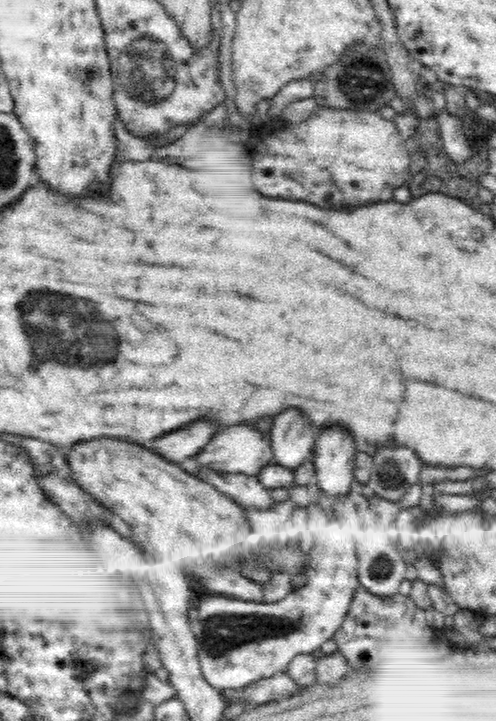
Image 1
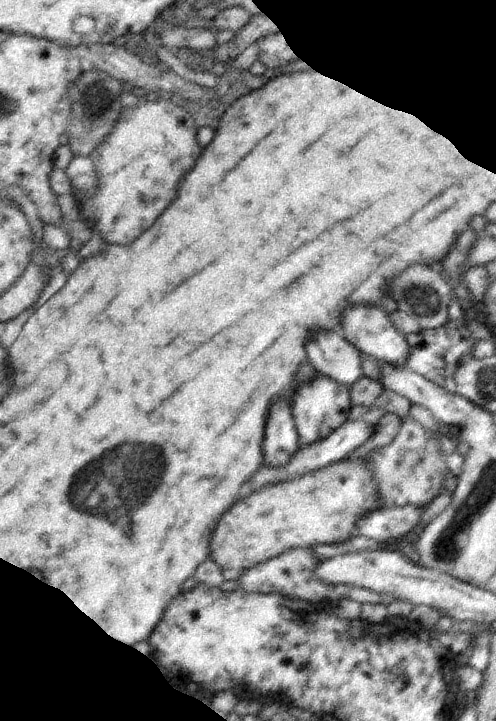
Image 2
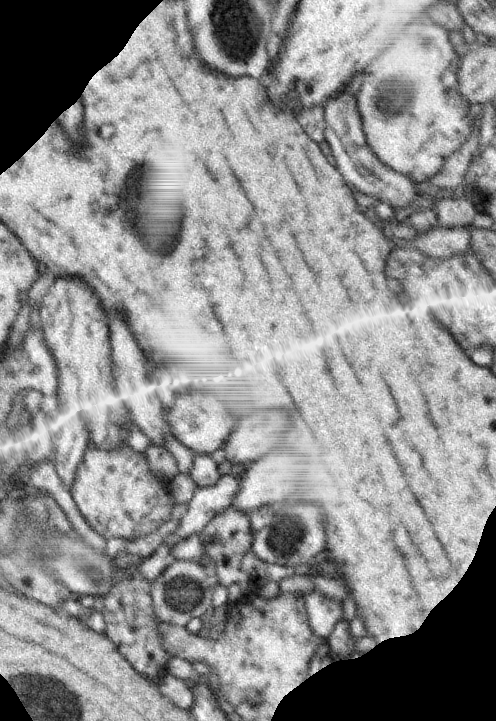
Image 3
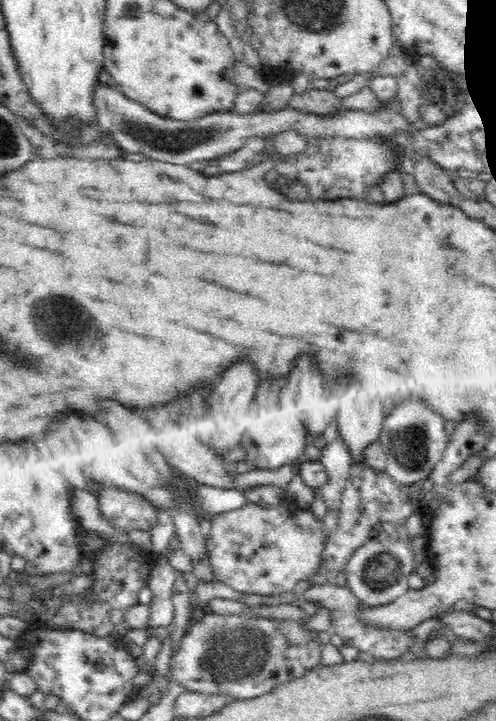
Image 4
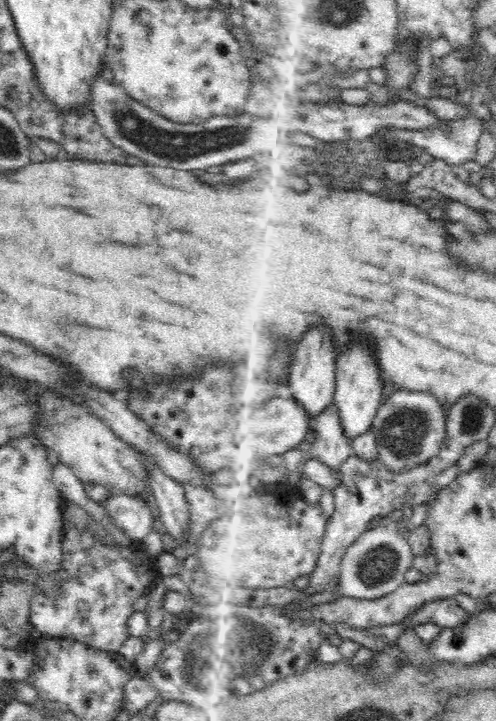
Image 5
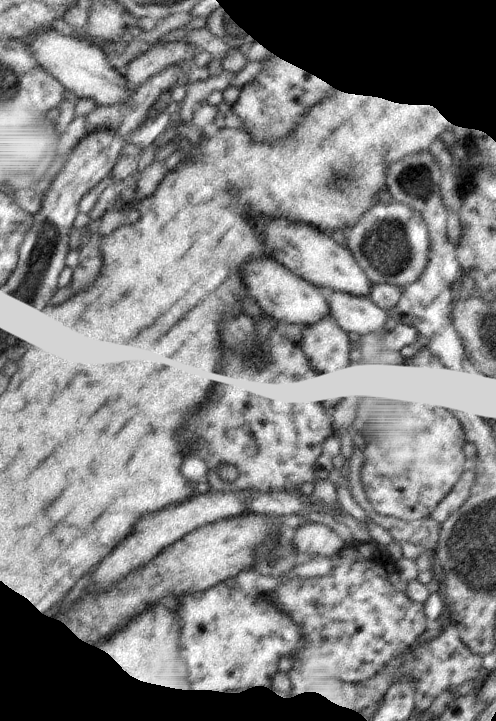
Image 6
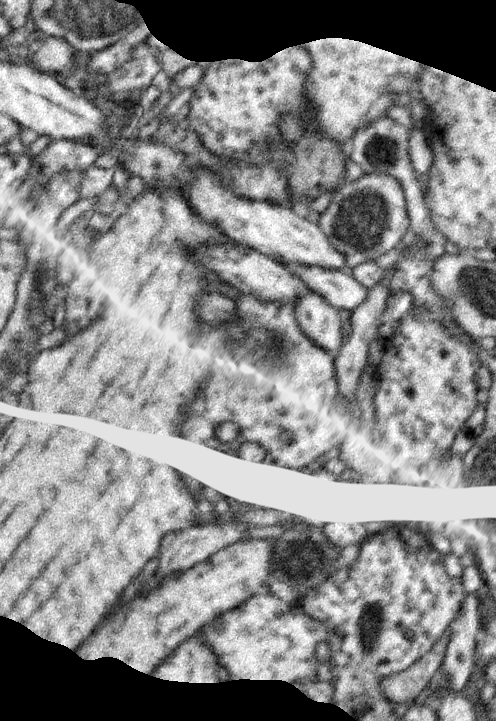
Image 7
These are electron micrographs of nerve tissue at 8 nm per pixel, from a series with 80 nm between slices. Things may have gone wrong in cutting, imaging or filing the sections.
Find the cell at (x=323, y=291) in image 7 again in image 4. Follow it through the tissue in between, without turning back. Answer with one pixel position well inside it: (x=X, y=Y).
(x=337, y=458)

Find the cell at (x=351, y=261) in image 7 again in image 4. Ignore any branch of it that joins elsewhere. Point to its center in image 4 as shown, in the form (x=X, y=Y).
(x=414, y=438)

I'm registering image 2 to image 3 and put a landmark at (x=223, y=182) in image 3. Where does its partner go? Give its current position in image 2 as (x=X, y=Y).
(x=75, y=415)

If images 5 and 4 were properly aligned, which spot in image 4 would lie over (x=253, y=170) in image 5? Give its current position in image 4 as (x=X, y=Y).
(x=244, y=165)

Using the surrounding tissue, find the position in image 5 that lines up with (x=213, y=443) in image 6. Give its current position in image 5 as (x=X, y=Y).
(x=160, y=377)

